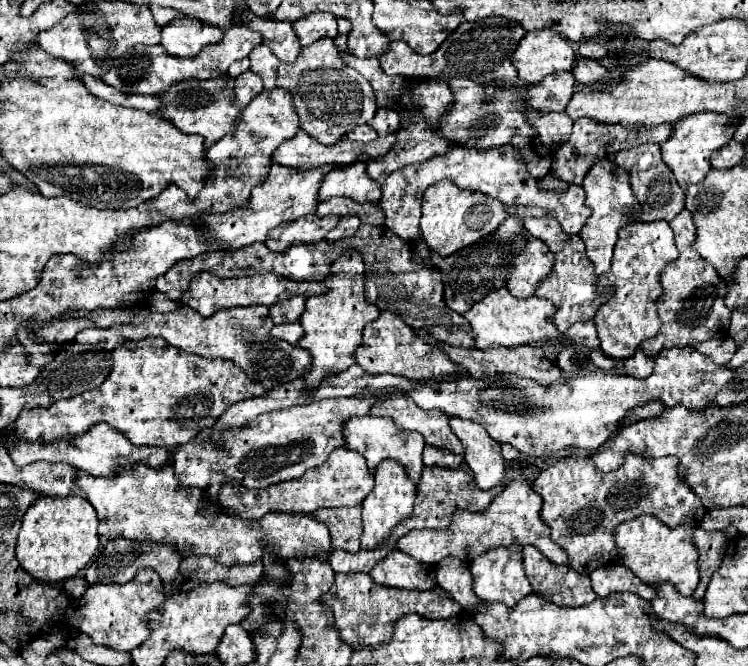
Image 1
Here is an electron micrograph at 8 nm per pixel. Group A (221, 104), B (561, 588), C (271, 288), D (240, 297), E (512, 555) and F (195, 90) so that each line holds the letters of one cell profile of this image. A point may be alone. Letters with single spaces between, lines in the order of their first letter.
A F
B
C D
E

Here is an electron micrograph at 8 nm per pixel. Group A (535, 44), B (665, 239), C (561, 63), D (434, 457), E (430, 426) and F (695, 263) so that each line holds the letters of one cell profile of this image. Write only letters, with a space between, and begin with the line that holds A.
A C
B
D
E
F

